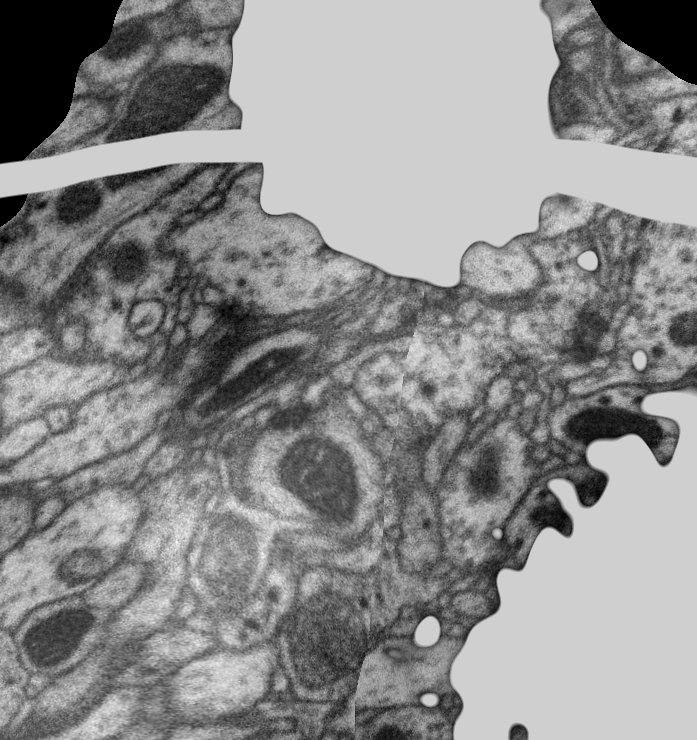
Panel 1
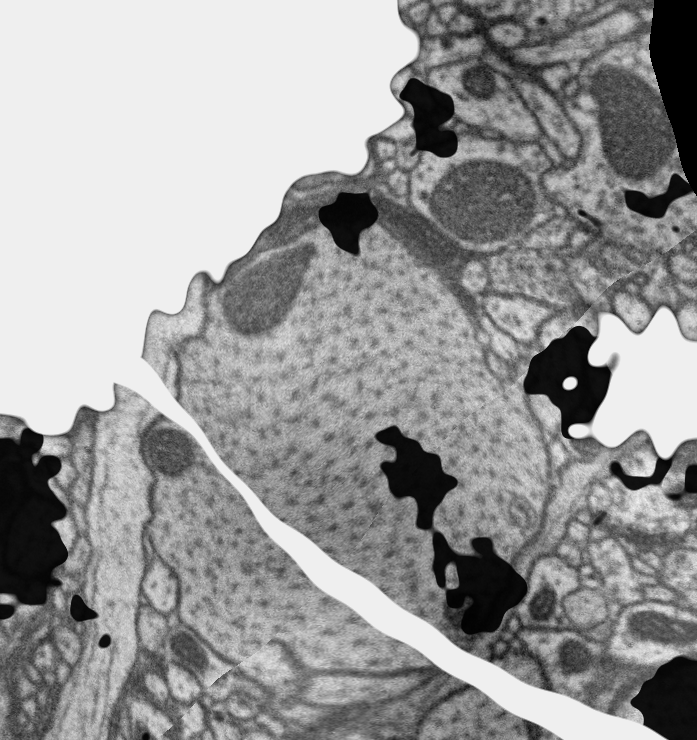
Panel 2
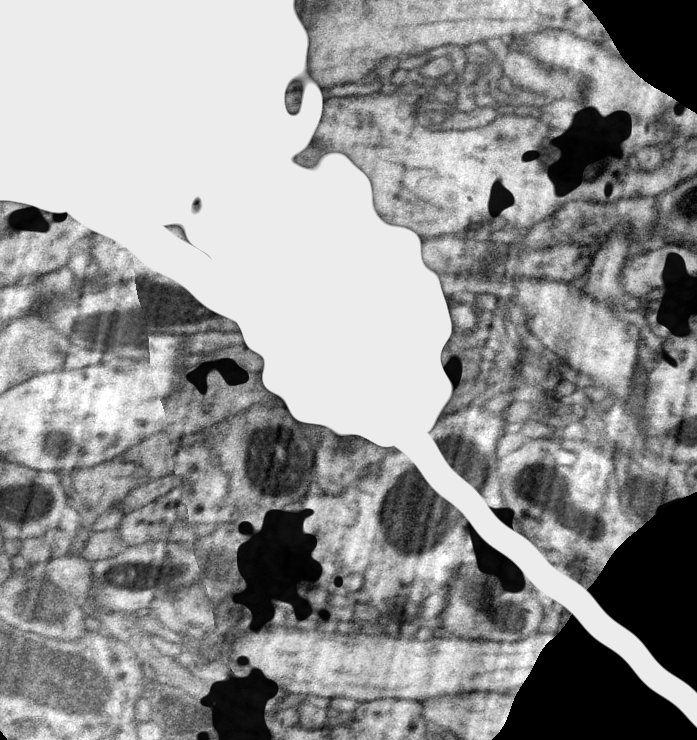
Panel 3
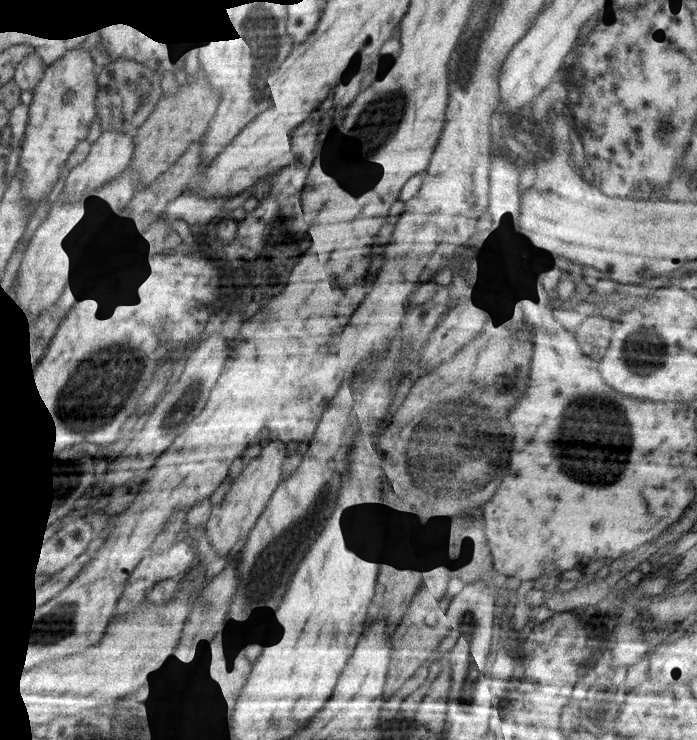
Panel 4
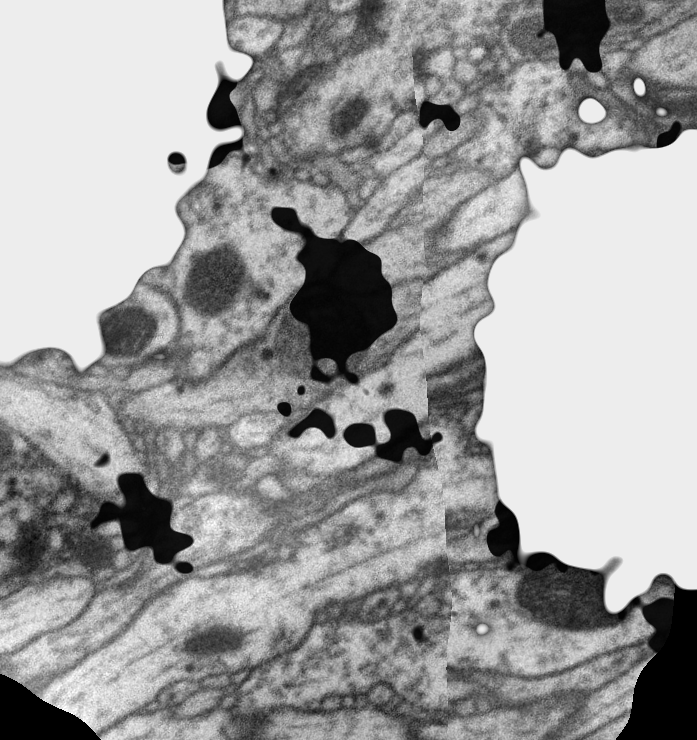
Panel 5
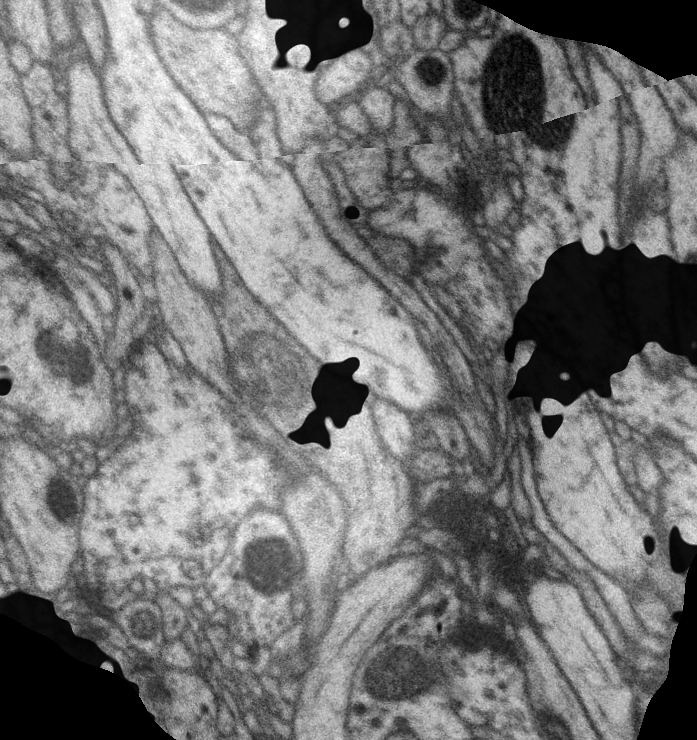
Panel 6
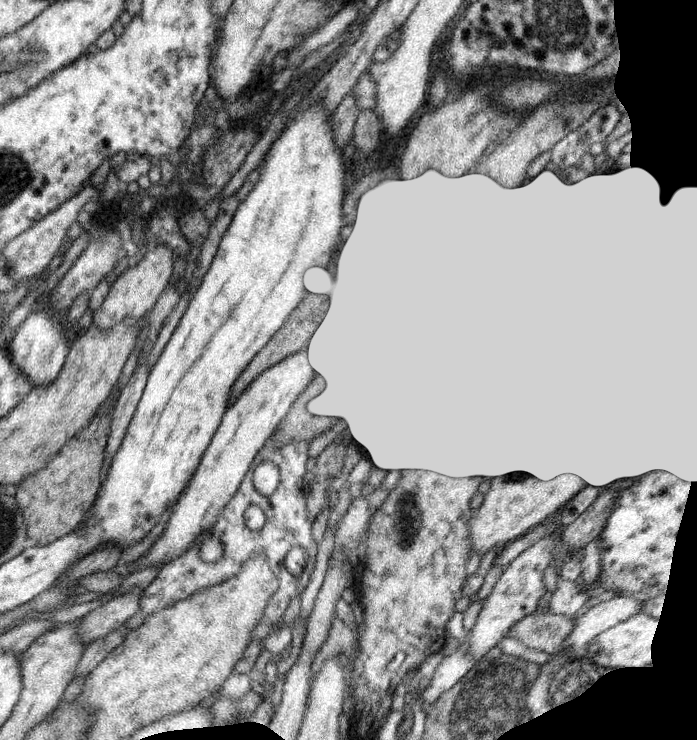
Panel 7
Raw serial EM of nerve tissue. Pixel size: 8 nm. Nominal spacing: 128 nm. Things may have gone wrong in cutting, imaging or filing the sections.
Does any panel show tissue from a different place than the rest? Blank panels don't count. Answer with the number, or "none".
2

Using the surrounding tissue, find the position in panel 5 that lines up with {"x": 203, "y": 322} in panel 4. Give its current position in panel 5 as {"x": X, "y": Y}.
{"x": 458, "y": 578}

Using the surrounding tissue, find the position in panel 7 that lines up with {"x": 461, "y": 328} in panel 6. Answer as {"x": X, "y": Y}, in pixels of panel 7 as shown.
{"x": 233, "y": 161}

